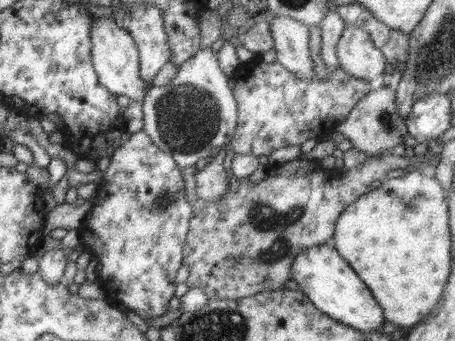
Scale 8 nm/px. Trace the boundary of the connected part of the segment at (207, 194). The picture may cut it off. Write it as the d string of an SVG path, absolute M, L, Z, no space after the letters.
M225 148L222 149L216 158L195 174L196 193L202 200L215 201L225 195L228 188L228 174L223 167L226 152Z

